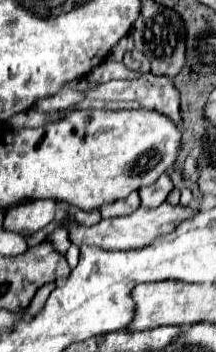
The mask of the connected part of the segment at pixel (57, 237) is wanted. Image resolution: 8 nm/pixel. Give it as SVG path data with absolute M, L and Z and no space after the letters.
M54 229L50 235L46 235L46 237L44 237L44 241L50 241L50 243L52 243L52 247L54 247L56 251L60 251L60 253L66 253L66 251L68 251L68 247L70 247L68 237L66 237L66 235L64 235L64 231L60 231L60 229Z

